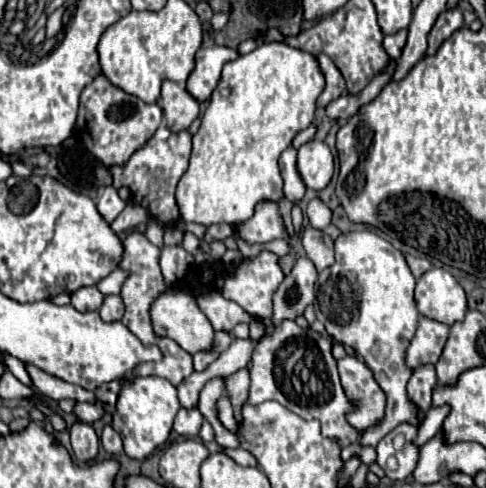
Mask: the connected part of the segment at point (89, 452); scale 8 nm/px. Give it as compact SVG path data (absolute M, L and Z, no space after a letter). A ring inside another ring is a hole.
M76 422L70 428L70 438L72 438L74 456L80 462L88 462L88 460L94 460L98 456L98 436L90 424Z

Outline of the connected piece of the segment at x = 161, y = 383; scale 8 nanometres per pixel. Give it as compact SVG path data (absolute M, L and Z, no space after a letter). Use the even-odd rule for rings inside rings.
M144 376L136 378L132 384L124 384L112 420L114 430L122 434L124 454L132 460L144 460L146 456L150 456L158 446L162 446L168 440L178 410L180 402L176 396L176 388L164 378Z

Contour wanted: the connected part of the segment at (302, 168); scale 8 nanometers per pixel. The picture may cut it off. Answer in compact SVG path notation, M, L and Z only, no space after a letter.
M310 140L298 148L298 172L310 190L324 190L334 174L330 148L320 140Z

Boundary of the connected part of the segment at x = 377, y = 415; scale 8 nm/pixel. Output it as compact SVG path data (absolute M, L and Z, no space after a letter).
M346 356L338 360L338 372L348 398L356 404L356 412L348 414L348 422L364 432L370 424L382 420L386 396L362 358Z

